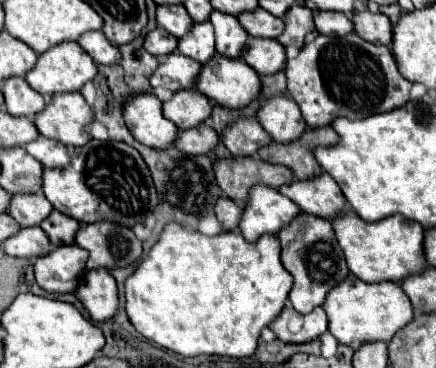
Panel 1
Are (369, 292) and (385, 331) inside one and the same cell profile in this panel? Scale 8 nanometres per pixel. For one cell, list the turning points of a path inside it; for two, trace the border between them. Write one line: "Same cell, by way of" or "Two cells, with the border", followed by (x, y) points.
Same cell, by way of (370, 314)

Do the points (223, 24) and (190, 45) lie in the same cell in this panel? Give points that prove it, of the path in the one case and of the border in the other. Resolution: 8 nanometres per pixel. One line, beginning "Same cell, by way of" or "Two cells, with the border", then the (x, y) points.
Two cells, with the border (209, 20), (210, 23), (212, 23), (213, 25), (213, 32), (215, 33), (215, 44), (217, 52)

